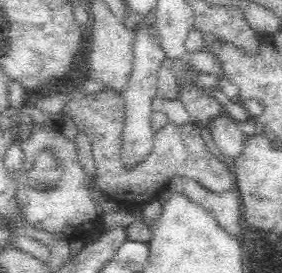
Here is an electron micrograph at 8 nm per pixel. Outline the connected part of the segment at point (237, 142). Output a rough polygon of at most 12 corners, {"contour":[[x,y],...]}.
{"contour":[[226,111],[206,129],[226,159],[234,159],[248,139],[242,123]]}

